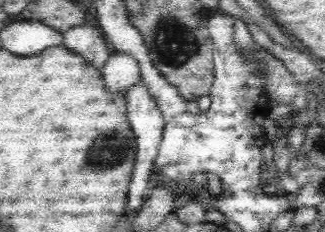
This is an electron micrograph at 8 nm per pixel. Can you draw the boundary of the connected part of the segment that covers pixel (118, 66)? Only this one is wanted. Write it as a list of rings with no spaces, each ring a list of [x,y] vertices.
[[[113,49],[100,71],[109,91],[129,91],[135,83],[141,80],[137,59],[125,52]]]

